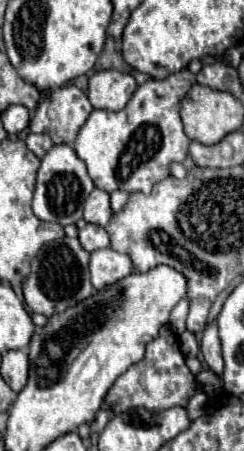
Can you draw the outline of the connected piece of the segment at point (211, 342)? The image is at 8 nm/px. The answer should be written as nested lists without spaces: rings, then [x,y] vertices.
[[[210,323],[210,325],[204,329],[202,341],[200,341],[200,351],[202,351],[202,355],[204,355],[206,365],[208,365],[216,375],[222,375],[224,361],[222,361],[222,347],[220,347],[216,323]]]

